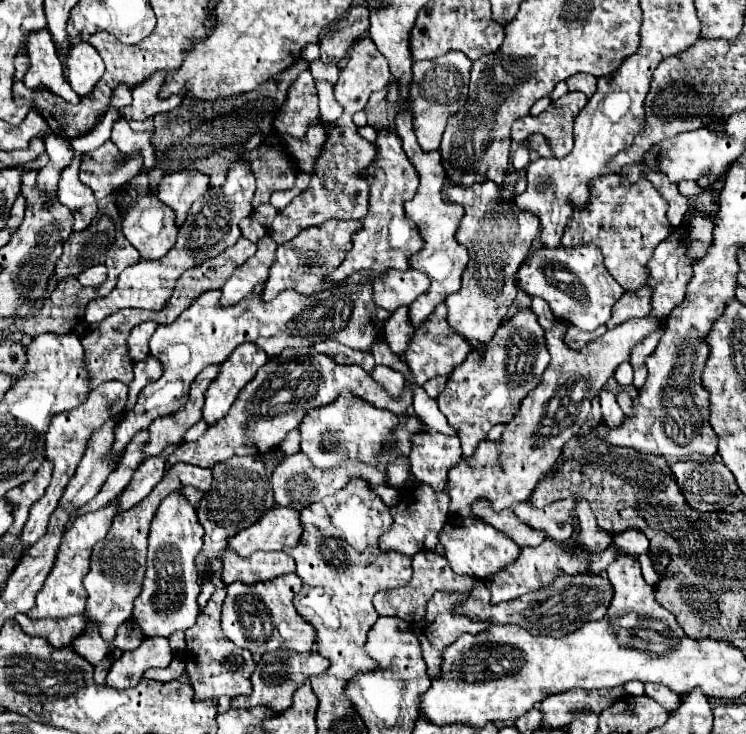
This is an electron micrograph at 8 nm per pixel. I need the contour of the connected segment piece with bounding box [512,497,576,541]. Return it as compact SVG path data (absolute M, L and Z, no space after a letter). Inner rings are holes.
M562 499L556 503L550 503L548 507L532 507L530 501L518 503L516 507L512 507L512 511L516 511L518 519L524 519L524 523L528 523L528 527L536 527L536 531L544 531L544 535L552 537L552 539L568 539L572 535L572 523L570 523L570 511L574 509L576 503L572 503L574 499Z

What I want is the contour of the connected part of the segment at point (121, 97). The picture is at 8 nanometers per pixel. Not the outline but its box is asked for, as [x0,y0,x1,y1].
[110,85,132,107]

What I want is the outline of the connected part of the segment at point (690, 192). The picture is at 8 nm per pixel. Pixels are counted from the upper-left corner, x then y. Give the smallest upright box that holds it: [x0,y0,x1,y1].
[678,181,702,197]

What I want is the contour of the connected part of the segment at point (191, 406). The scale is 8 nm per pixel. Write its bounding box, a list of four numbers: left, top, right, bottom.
[144,367,218,457]

